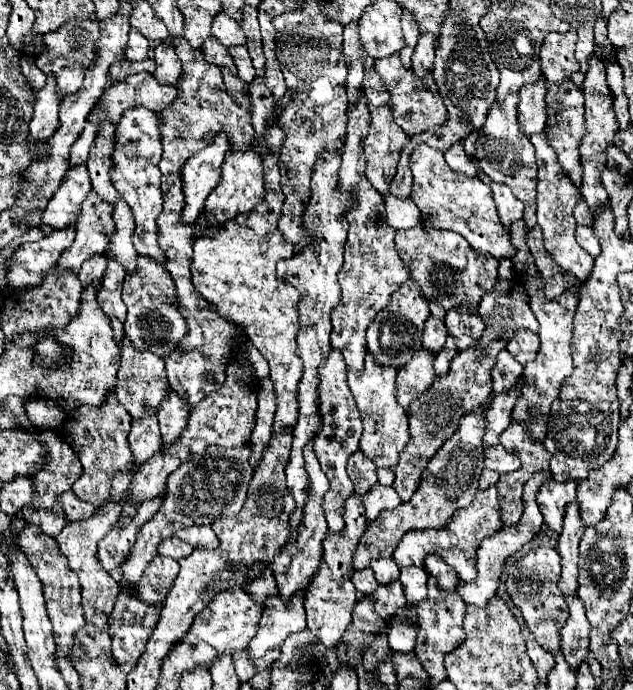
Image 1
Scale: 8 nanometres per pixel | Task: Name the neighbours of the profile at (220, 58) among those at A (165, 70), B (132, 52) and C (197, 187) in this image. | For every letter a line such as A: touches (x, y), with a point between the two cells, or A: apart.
A: apart
B: apart
C: apart

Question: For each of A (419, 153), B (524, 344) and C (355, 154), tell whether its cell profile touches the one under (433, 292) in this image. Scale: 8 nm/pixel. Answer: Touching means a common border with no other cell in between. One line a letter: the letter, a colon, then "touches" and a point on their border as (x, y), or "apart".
A: touches (463, 237)
B: apart
C: touches (399, 256)

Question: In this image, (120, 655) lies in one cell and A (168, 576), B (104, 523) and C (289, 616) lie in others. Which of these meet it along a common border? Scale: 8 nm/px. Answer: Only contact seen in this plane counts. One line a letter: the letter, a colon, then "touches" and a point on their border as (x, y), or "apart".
A: touches (147, 603)
B: touches (114, 603)
C: apart

